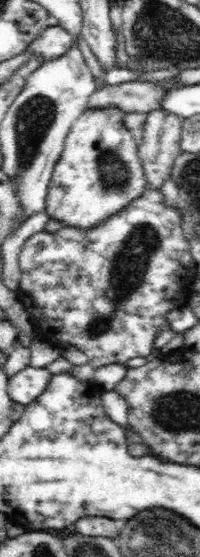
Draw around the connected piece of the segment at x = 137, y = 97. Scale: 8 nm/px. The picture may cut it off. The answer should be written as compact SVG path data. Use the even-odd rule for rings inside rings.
M134 81L120 85L106 85L90 95L85 109L102 109L102 107L119 107L127 114L146 113L159 109L161 101L168 90L157 83Z

